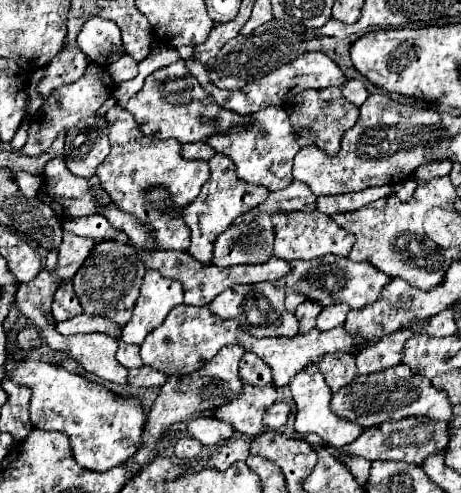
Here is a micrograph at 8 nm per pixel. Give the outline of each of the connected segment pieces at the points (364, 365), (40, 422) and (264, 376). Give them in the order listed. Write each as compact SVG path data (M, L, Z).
M398 330L396 334L384 336L380 342L370 346L368 350L362 350L356 356L358 374L372 374L372 372L380 372L380 370L398 366L402 360L404 342L410 338L412 332L414 330Z
M28 358L12 372L12 380L32 390L30 422L46 432L62 432L70 440L72 454L80 466L92 472L106 472L124 464L140 448L144 414L136 398L120 396L108 388L70 374L62 366L52 366L42 360Z
M246 352L240 360L240 378L254 386L264 386L272 382L272 370L256 354Z

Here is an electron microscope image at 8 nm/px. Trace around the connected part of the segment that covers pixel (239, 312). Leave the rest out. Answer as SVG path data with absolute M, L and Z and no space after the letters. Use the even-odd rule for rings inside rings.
M260 282L260 284L240 284L240 286L230 286L228 290L224 290L220 296L216 296L208 308L220 316L220 318L232 318L238 320L240 326L244 330L248 330L248 334L256 336L256 338L264 338L264 336L284 336L284 338L294 338L300 330L300 324L296 322L296 314L286 310L284 306L284 298L286 292L278 290L274 284L270 282Z

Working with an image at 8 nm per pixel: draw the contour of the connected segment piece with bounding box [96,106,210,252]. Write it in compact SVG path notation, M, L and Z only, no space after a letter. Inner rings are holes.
M120 106L106 112L106 120L110 122L108 138L112 144L112 150L108 158L98 166L96 176L100 178L104 190L110 194L116 206L120 210L126 210L140 220L148 222L156 232L156 242L160 250L178 250L186 252L190 242L190 230L182 220L182 214L164 214L164 210L156 210L146 200L146 192L150 188L166 188L170 196L170 206L184 210L202 190L204 182L210 178L208 162L202 160L184 160L180 154L180 142L176 140L150 140L140 132L140 126L132 118L132 114Z

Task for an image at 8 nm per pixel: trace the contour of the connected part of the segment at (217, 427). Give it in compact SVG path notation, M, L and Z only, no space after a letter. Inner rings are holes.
M196 416L188 422L188 432L192 438L202 442L204 446L214 446L230 440L234 436L232 426L226 426L224 422L218 422L210 416Z

